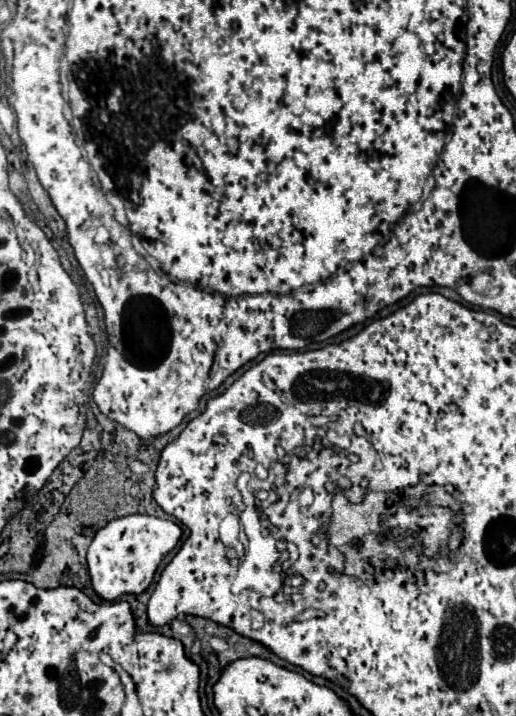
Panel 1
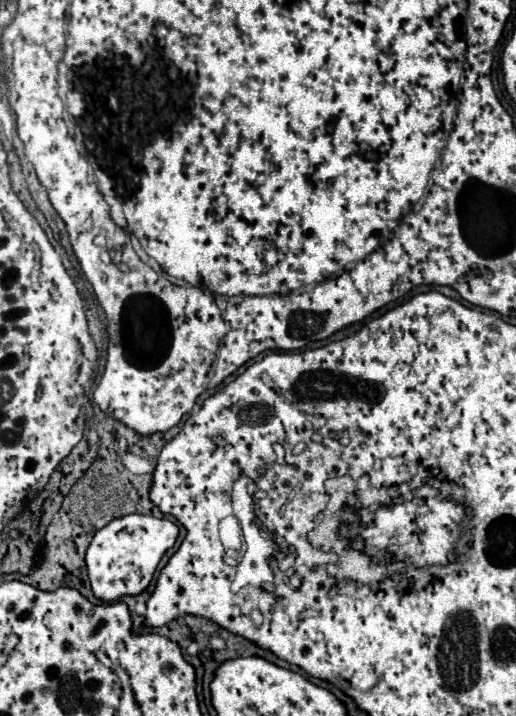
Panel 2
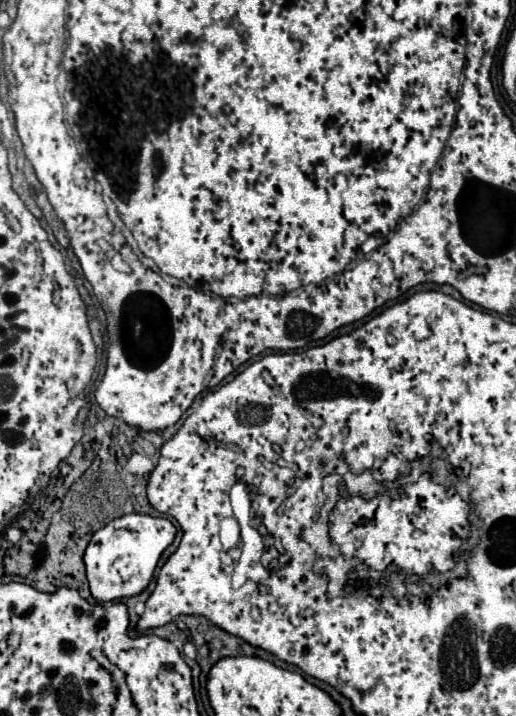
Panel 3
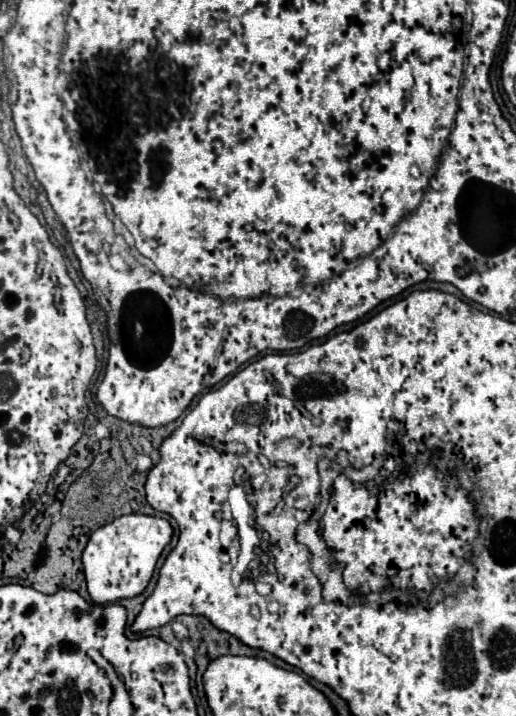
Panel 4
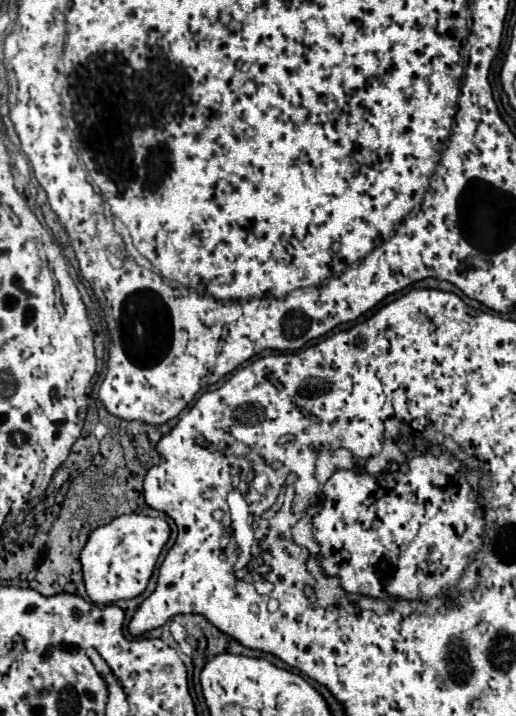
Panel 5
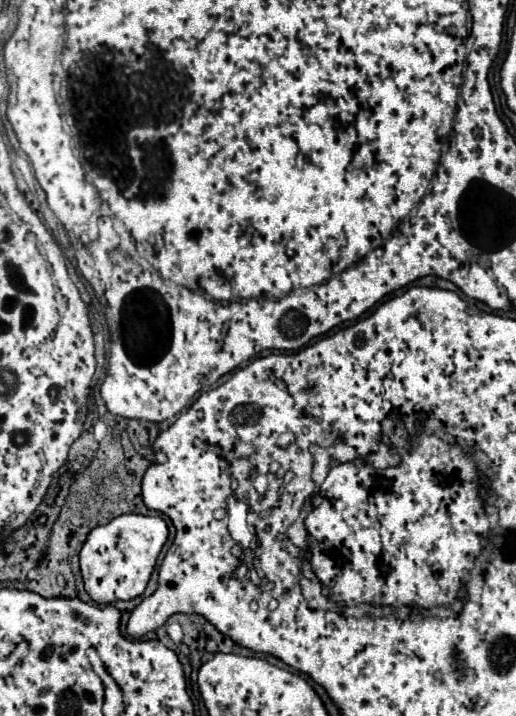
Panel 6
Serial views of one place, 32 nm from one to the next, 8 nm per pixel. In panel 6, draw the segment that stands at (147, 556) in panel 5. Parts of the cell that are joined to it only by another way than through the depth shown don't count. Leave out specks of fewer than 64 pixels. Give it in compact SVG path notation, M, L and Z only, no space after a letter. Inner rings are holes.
M122 514L104 526L96 526L80 550L80 570L88 596L96 604L138 598L150 580L156 558L166 540L168 526L160 516Z

